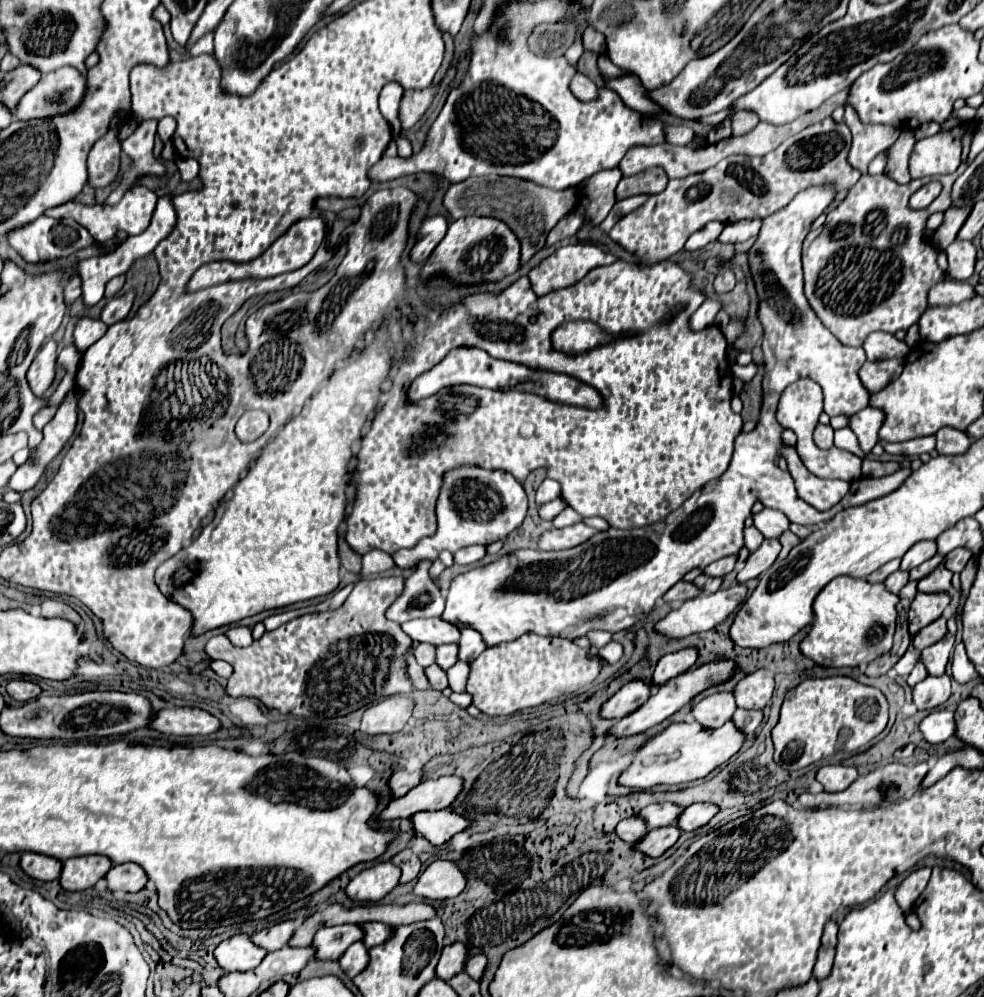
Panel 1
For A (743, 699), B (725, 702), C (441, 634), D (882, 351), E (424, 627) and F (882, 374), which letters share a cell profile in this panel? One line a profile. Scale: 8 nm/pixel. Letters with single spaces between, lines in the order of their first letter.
A
B
C E
D
F

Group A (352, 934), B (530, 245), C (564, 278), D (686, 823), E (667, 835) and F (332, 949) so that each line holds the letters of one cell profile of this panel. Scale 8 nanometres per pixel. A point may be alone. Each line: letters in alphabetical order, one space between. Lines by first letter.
A F
B
C
D
E

